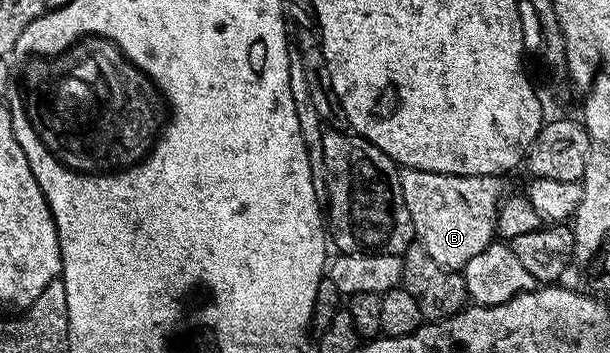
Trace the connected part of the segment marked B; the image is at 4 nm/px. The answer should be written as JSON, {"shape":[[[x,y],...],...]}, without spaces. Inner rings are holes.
{"shape":[[[414,167],[401,172],[400,189],[404,193],[404,205],[408,205],[408,217],[412,217],[417,242],[422,244],[436,265],[461,272],[476,253],[484,253],[488,244],[495,242],[497,213],[504,198],[502,181],[502,175],[441,175],[435,171],[417,171]]]}

